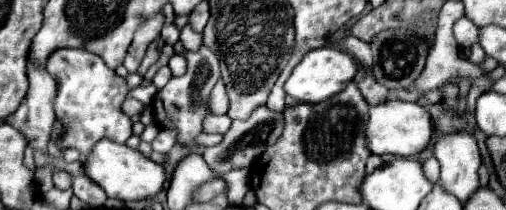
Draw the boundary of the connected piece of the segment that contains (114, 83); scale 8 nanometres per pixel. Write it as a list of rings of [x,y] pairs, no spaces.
[[[58,48],[54,54],[50,54],[46,68],[58,82],[58,94],[54,100],[56,116],[62,120],[62,126],[70,126],[68,134],[58,140],[58,144],[64,148],[74,146],[80,150],[82,158],[86,158],[94,144],[104,136],[118,144],[124,144],[132,136],[132,120],[120,110],[130,88],[126,86],[124,78],[102,62],[98,54],[84,48]]]

